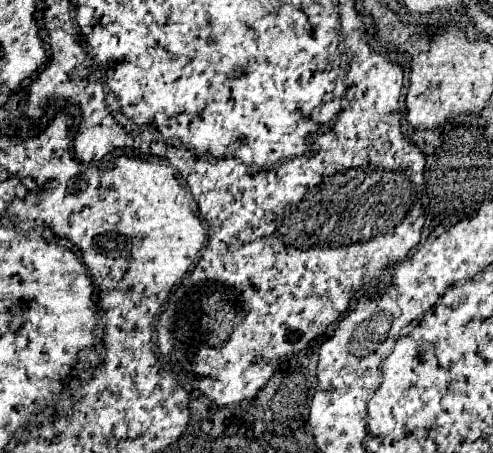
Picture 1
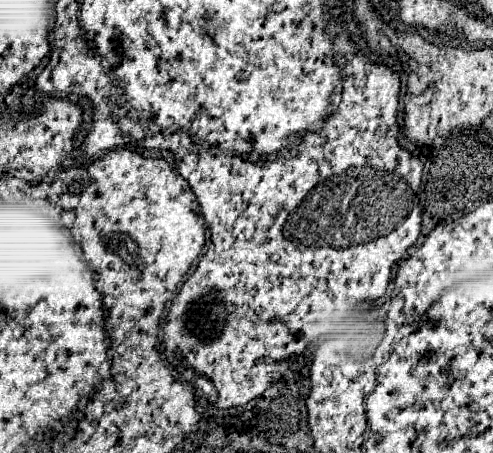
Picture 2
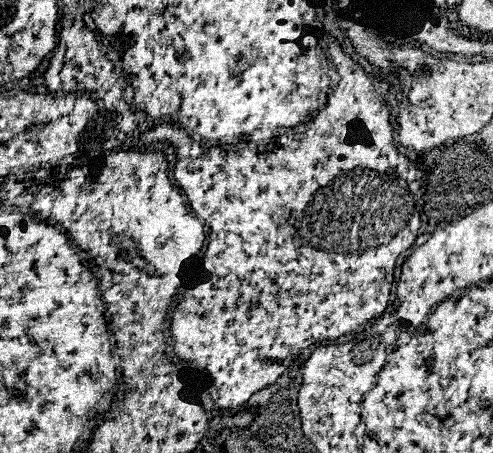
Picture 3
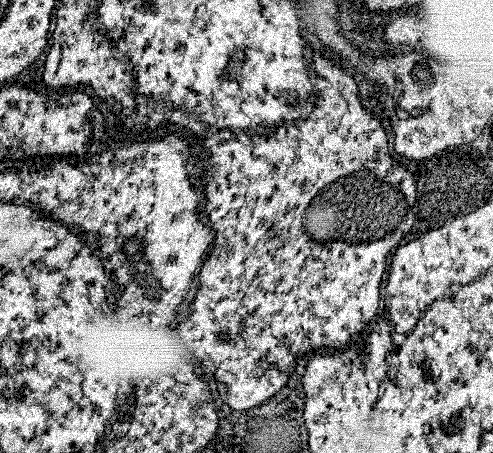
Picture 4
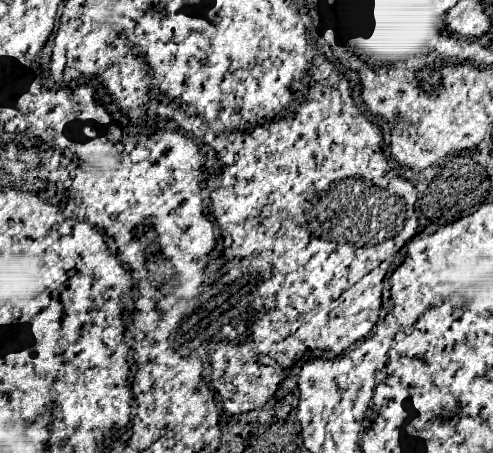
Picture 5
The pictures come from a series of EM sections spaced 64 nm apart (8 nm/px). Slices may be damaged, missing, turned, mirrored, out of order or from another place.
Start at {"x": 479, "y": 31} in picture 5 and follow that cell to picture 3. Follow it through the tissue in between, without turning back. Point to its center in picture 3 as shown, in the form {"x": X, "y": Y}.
{"x": 476, "y": 12}

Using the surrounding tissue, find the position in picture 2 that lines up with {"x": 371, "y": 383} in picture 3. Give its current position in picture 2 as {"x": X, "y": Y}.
{"x": 372, "y": 383}

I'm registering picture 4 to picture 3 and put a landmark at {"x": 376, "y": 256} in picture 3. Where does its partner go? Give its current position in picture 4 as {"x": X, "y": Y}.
{"x": 369, "y": 247}

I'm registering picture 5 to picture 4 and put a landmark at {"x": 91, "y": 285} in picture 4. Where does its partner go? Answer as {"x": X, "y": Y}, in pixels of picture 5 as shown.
{"x": 95, "y": 279}

